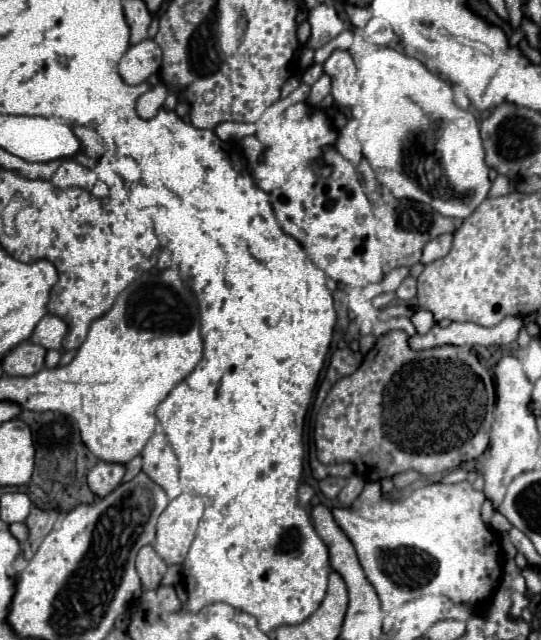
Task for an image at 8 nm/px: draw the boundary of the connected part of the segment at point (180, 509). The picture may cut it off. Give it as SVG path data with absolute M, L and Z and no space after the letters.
M184 493L172 499L166 511L160 515L154 551L168 565L180 565L184 561L202 513L204 513L202 497Z

